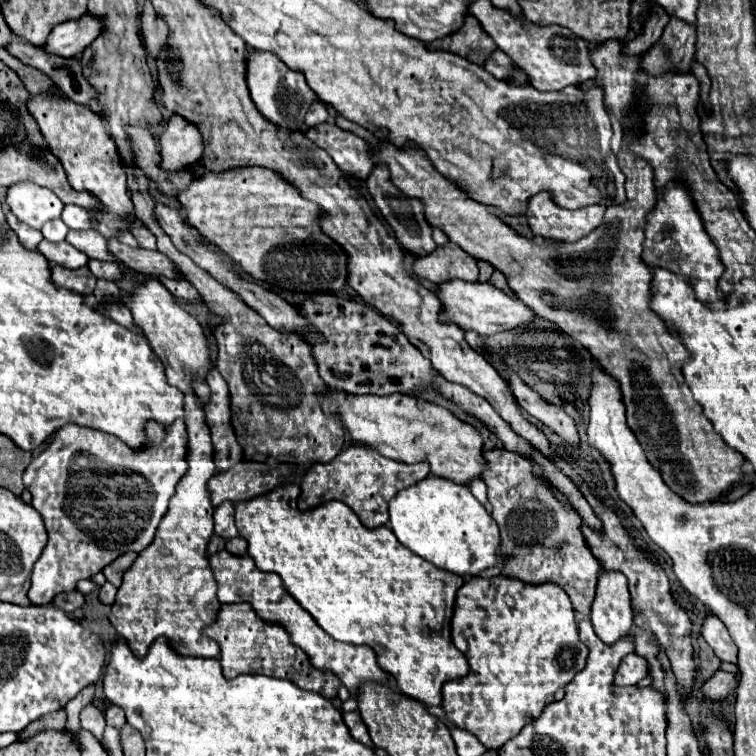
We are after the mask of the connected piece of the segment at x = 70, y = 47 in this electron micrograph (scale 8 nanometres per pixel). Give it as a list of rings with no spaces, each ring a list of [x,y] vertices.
[[[86,13],[78,19],[60,23],[54,27],[54,31],[48,37],[48,45],[44,47],[44,51],[48,53],[56,53],[62,57],[74,57],[78,53],[82,53],[86,47],[92,45],[92,41],[104,31],[104,23],[102,19]]]

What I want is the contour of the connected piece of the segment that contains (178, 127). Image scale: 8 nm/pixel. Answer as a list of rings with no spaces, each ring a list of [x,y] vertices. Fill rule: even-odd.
[[[178,115],[168,119],[166,129],[160,135],[160,167],[164,171],[182,171],[198,161],[202,155],[200,131],[190,123],[184,123]]]

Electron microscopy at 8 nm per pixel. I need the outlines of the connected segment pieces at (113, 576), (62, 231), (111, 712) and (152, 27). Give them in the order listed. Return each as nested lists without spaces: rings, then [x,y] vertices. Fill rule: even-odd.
[[[128,553],[128,555],[120,555],[120,559],[112,561],[108,567],[102,569],[102,573],[106,575],[106,581],[110,581],[114,587],[120,587],[122,583],[122,575],[124,571],[134,563],[134,559],[138,557],[138,553]]]
[[[54,219],[50,223],[44,223],[44,227],[42,227],[42,235],[48,241],[62,241],[62,239],[66,239],[66,233],[68,233],[68,227],[64,225],[62,219]]]
[[[108,705],[108,709],[104,711],[104,717],[106,717],[106,725],[112,725],[116,729],[120,729],[126,723],[124,711],[120,711],[120,707],[116,705]]]
[[[144,3],[144,11],[142,11],[142,33],[148,45],[148,51],[152,51],[156,55],[156,51],[160,51],[160,47],[164,45],[164,39],[168,37],[168,25],[164,23],[164,19],[160,19],[152,7],[152,3]]]

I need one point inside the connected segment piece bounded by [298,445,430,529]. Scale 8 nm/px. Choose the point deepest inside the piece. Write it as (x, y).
(365, 481)

